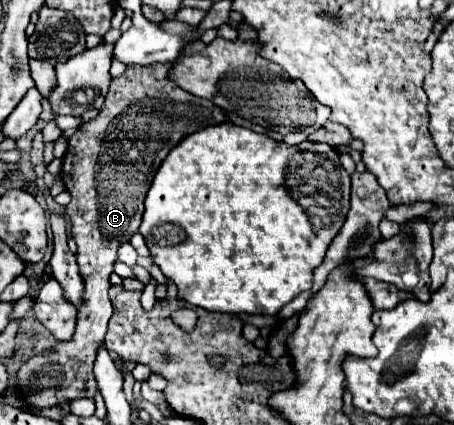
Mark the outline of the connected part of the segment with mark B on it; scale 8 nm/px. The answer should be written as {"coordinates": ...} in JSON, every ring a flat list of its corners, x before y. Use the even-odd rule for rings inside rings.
{"coordinates":[[154,63,154,65,128,65,128,69,112,79,110,91,104,99,104,105,100,107,100,113,96,119,82,123,78,131,72,135,68,141,68,151,66,151,66,161,62,163,60,177,72,195,72,203,66,207,64,217,72,223,72,237,78,245,78,269,84,279,84,295,82,295,82,305,78,311,78,321,76,321,76,331,74,337,68,343,58,343,52,349,46,349,42,355,34,355,28,359,16,375,16,391,24,397,24,403,28,409,46,409,46,407,56,407,62,403,68,403,78,397,94,397,96,393,96,379,92,373,92,365,96,359,98,349,104,343,108,319,112,315,112,303,108,299,108,289,110,289,110,273,112,273,112,263,118,257,118,245,122,241,128,241,132,233,138,231,142,213,144,213,144,197,152,185,154,173,166,159,166,155,190,133,196,133,204,127,220,125,228,121,226,113,214,105,208,99,198,99,190,95,188,91,180,89,170,77,168,71,172,69,170,63]]}

